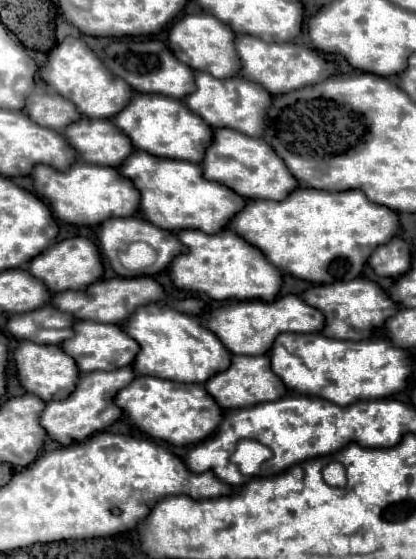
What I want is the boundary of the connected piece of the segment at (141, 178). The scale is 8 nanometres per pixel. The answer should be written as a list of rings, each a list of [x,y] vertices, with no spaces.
[[[134,151],[118,167],[120,175],[130,179],[140,191],[140,217],[166,231],[204,229],[204,233],[218,233],[244,207],[244,199],[222,183],[202,177],[200,165],[190,161],[162,159],[146,151]]]

